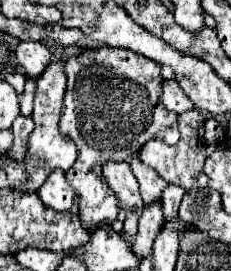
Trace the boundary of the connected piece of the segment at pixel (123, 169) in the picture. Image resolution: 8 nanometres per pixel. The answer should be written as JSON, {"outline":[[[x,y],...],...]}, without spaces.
{"outline":[[[107,162],[103,164],[103,178],[109,188],[119,198],[121,208],[127,210],[125,234],[133,238],[137,234],[137,220],[143,212],[143,200],[139,196],[139,184],[127,162]]]}

